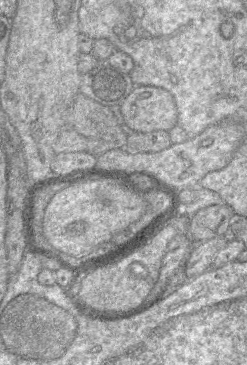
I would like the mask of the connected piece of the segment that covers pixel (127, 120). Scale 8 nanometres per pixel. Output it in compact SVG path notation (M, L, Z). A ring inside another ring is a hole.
M135 86L118 107L128 131L169 131L177 125L178 112L171 93L156 86Z

